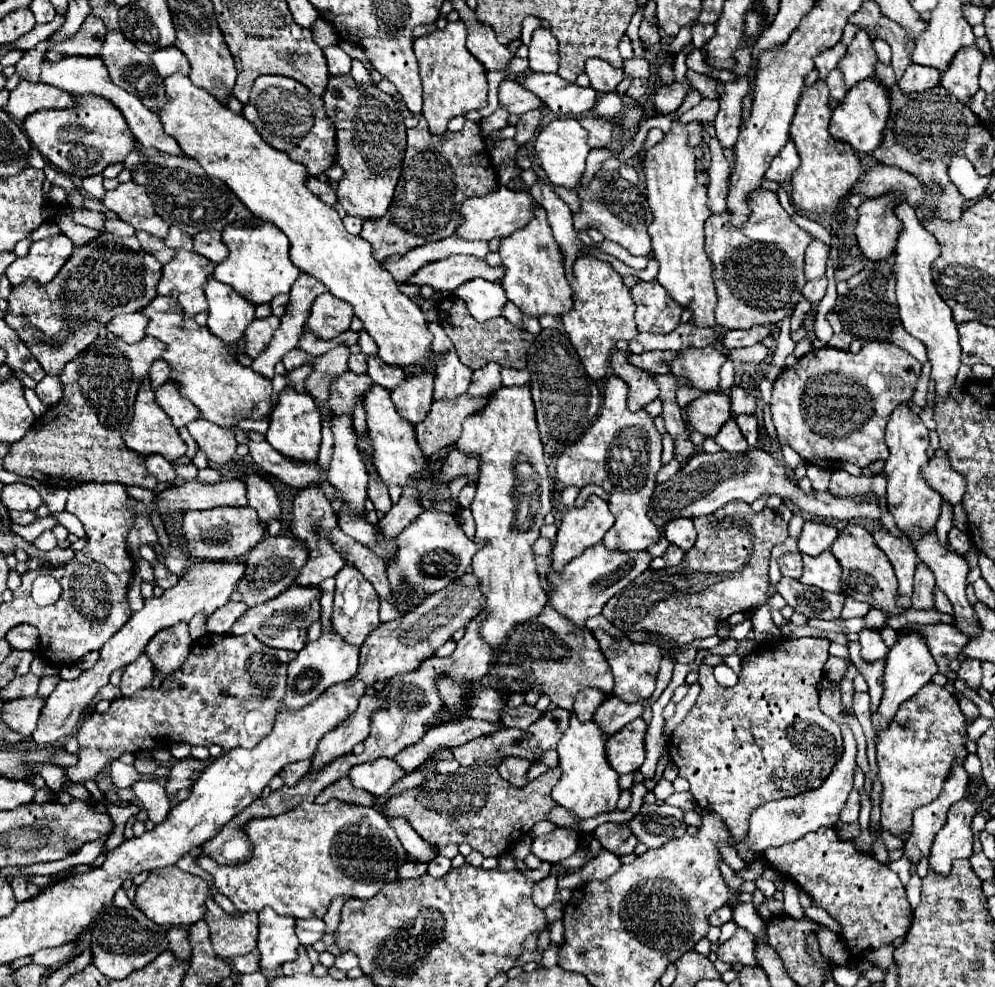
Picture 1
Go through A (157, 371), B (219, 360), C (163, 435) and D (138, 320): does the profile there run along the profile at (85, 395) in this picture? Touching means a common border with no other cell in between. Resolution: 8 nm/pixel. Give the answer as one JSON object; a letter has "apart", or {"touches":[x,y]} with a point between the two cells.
{"A":{"touches":[151,365]},"B":{"touches":[160,341]},"C":{"touches":[130,422]},"D":{"touches":[128,342]}}

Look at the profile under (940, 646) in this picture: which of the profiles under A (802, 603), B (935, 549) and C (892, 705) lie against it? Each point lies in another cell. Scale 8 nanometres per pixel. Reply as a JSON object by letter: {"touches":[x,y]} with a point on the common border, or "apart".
{"A":"apart","B":{"touches":[962,630]},"C":{"touches":[926,645]}}

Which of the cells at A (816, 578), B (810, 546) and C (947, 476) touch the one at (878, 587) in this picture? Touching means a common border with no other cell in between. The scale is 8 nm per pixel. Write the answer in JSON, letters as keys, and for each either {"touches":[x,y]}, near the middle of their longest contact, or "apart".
{"A":{"touches":[839,566]},"B":{"touches":[834,540]},"C":"apart"}

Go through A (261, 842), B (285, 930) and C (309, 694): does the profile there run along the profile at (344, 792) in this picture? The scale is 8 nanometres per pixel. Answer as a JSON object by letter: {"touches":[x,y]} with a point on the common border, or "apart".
{"A":{"touches":[341,802]},"B":"apart","C":"apart"}

